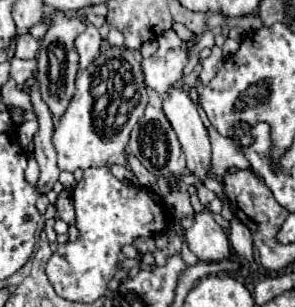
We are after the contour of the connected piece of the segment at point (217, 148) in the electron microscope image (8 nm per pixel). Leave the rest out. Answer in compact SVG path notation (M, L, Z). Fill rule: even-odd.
M209 128L209 138L211 138L211 144L213 144L213 168L215 168L219 180L229 166L237 166L241 170L251 170L255 176L259 176L251 168L251 162L245 158L245 154L239 152L229 138L223 138L215 128Z

